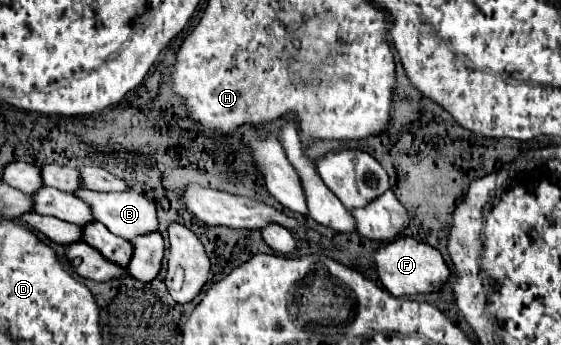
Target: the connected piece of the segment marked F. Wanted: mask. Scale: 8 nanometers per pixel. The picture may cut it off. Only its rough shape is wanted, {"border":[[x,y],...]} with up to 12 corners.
{"border":[[414,238],[374,252],[392,296],[440,292],[442,254]]}

